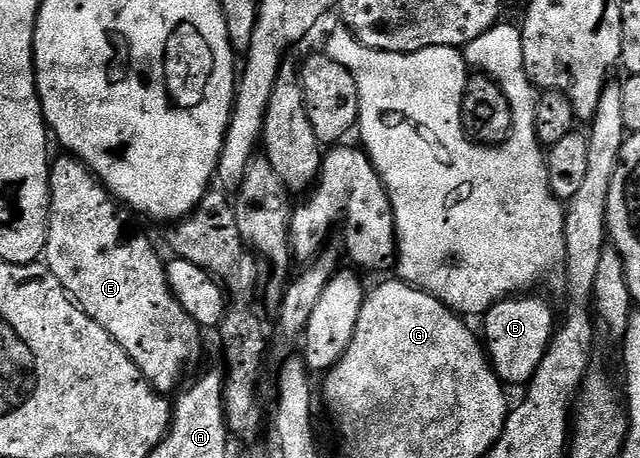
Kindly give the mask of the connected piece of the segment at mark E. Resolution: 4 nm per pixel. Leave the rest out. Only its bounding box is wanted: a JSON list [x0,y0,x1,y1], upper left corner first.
[46,155,200,393]

